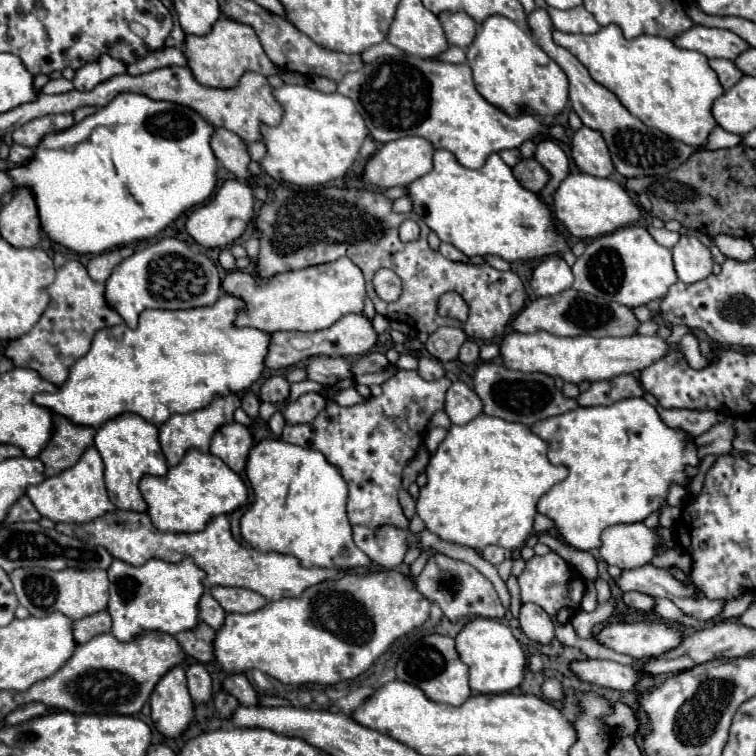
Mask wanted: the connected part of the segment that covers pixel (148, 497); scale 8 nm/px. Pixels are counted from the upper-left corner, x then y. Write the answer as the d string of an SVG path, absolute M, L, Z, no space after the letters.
M190 448L166 476L142 476L140 492L148 504L150 520L160 532L200 532L212 518L230 514L248 500L244 480L220 458L196 448Z

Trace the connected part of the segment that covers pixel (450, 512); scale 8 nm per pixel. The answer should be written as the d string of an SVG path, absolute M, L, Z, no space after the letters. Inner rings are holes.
M480 414L464 426L452 424L448 436L430 456L426 466L428 482L424 488L420 488L416 498L416 514L424 520L428 532L440 536L446 542L474 550L482 550L488 544L516 550L524 546L526 538L532 534L538 498L566 476L568 470L564 466L550 464L546 458L546 442L532 434L528 426L516 426L512 422L504 422L502 418Z

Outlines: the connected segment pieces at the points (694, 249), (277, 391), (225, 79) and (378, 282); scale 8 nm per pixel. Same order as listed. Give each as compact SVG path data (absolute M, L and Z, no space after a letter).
M680 236L680 242L672 248L672 256L676 274L684 284L704 280L712 274L714 262L710 250L694 236Z
M272 376L268 378L262 388L260 388L260 400L262 402L272 402L272 404L282 404L290 396L290 384L284 376Z
M220 18L212 30L204 36L186 36L184 40L184 56L188 60L188 68L192 70L194 78L212 88L232 88L238 84L240 76L246 70L260 72L264 76L280 74L280 68L270 62L270 58L264 54L262 44L256 36L256 32L240 22L234 22L230 18Z
M374 278L372 284L374 284L374 290L376 290L378 298L382 298L384 302L398 300L398 296L402 292L400 278Z

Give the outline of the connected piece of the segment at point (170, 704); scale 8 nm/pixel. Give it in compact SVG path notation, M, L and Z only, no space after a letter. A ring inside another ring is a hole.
M182 666L170 668L156 684L150 696L152 722L168 738L180 736L192 720L194 706L186 688Z

